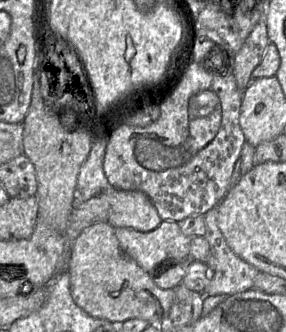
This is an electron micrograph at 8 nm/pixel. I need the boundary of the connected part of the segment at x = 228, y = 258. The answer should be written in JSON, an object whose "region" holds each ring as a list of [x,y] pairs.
{"region":[[[218,206],[209,210],[204,217],[206,224],[204,237],[210,245],[206,264],[211,272],[211,281],[201,294],[231,296],[252,289],[260,271],[242,260],[229,247],[218,227]]]}

